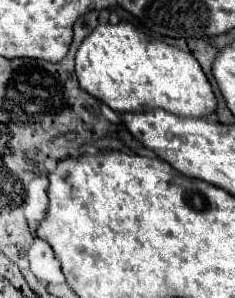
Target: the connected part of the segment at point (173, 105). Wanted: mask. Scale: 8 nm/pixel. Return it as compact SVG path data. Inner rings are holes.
M131 22L99 24L77 50L75 74L85 92L119 114L163 108L177 116L205 118L217 108L213 88L199 62L175 46L151 40Z

